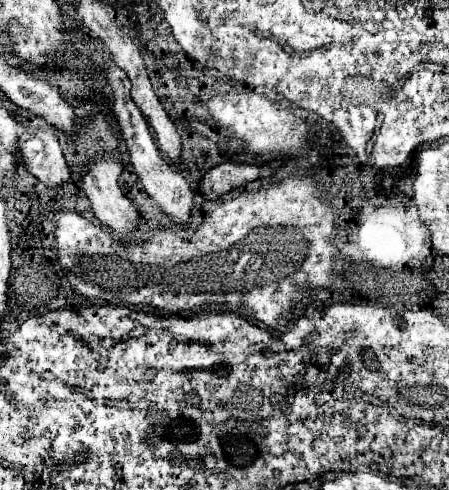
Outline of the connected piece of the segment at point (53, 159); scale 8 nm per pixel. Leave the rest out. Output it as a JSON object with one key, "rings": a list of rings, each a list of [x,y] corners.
{"rings":[[[35,128],[33,136],[27,140],[27,160],[25,168],[47,188],[59,188],[69,182],[71,170],[61,154],[59,140],[53,132]]]}

